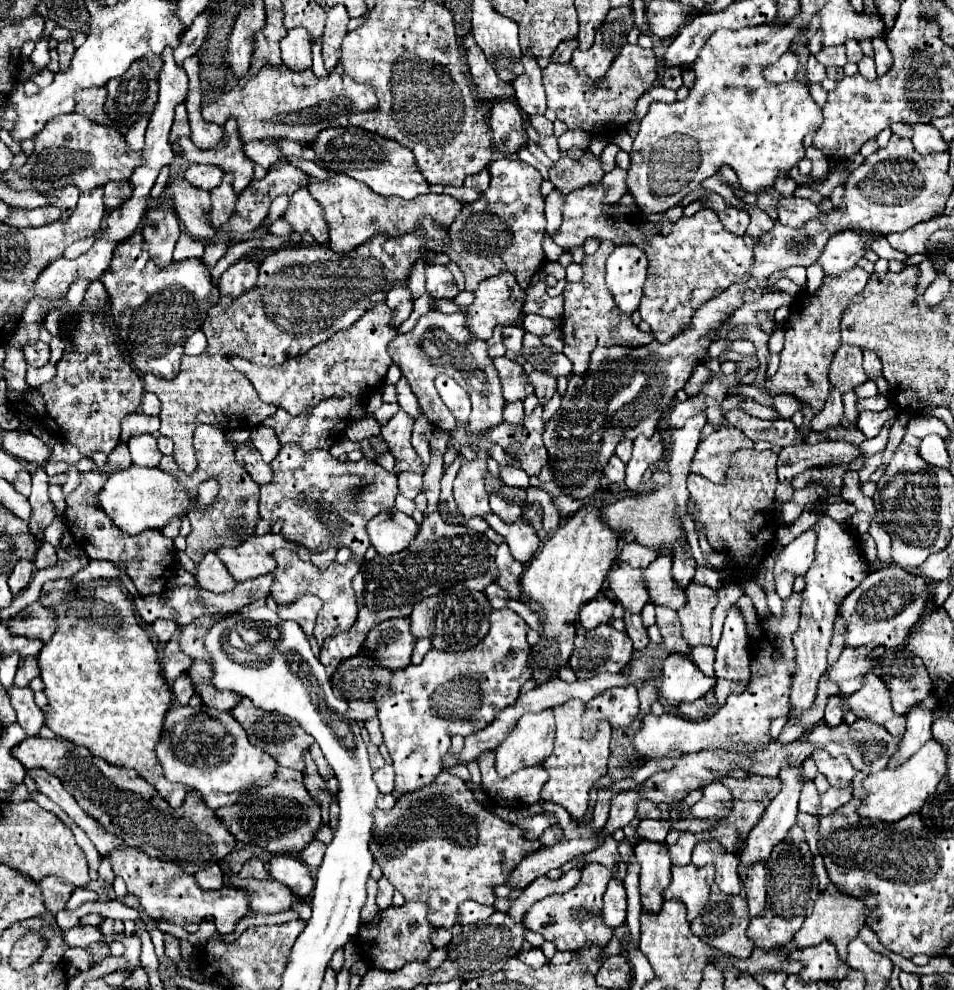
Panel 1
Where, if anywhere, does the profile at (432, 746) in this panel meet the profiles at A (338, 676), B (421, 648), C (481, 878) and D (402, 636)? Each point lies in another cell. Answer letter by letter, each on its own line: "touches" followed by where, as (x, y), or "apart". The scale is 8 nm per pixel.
A: touches (384, 695)
B: touches (422, 658)
C: touches (420, 787)
D: touches (403, 667)

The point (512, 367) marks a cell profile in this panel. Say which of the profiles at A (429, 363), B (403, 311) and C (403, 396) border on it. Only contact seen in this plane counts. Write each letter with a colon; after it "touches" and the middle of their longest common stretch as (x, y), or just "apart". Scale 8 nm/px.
A: touches (499, 380)
B: apart
C: apart

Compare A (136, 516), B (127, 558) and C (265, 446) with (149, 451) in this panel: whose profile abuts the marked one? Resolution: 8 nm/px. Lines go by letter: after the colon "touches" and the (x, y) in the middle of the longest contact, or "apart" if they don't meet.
A: touches (143, 465)
B: touches (129, 452)
C: apart

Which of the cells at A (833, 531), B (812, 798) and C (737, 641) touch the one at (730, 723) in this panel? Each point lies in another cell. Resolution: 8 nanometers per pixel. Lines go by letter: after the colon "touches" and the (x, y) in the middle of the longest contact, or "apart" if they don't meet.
A: touches (795, 655)
B: apart
C: touches (749, 653)

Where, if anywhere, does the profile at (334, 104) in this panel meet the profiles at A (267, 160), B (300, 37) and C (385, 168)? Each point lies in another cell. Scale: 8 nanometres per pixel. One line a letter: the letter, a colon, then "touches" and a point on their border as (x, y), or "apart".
A: touches (262, 138)
B: touches (295, 69)
C: touches (329, 127)

